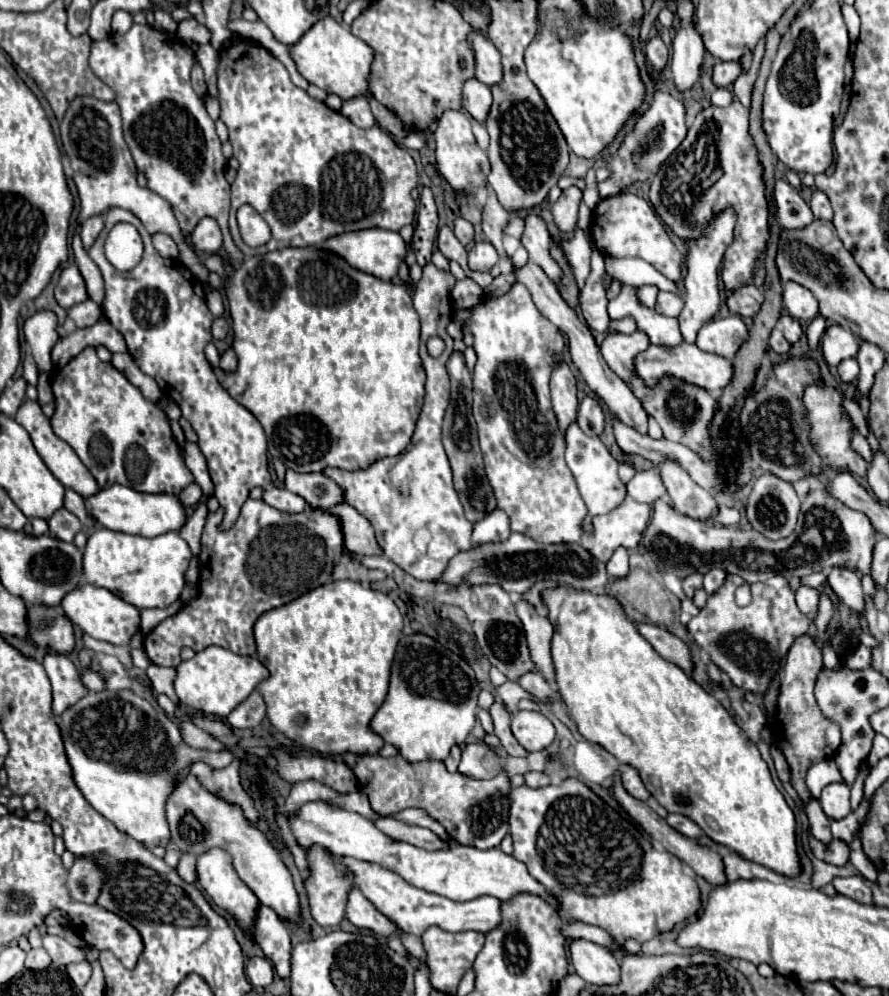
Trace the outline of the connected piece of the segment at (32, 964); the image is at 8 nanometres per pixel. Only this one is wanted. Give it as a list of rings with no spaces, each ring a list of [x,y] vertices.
[[[43,948],[31,950],[25,960],[25,968],[29,968],[29,970],[45,970],[49,964],[51,964],[51,958]]]

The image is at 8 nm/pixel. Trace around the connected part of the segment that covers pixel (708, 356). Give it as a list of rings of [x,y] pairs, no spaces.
[[[683,342],[675,348],[649,346],[643,354],[637,356],[635,372],[639,374],[639,378],[643,378],[643,382],[647,386],[655,386],[661,380],[661,376],[671,374],[671,376],[677,376],[689,384],[695,384],[695,386],[707,390],[715,398],[719,398],[722,395],[723,386],[727,386],[727,382],[731,382],[731,378],[733,378],[733,362],[719,354],[703,352],[695,344]]]

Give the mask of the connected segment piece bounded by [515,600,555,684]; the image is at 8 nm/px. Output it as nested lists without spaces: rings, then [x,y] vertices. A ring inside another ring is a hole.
[[[517,600],[517,616],[523,622],[525,636],[527,636],[527,646],[531,650],[531,662],[535,662],[537,670],[541,676],[553,684],[555,682],[555,670],[551,662],[551,638],[553,638],[553,626],[551,622],[537,614],[533,606],[529,606],[523,600]]]

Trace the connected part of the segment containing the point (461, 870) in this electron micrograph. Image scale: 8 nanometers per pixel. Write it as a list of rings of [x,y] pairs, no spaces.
[[[307,802],[299,810],[299,816],[289,822],[291,830],[297,838],[297,842],[303,848],[309,848],[313,844],[323,846],[329,854],[333,856],[353,856],[365,862],[375,862],[381,864],[383,868],[389,868],[403,876],[409,884],[415,888],[423,888],[433,894],[441,894],[449,900],[457,902],[467,902],[477,896],[489,894],[499,900],[509,900],[511,896],[519,892],[531,892],[541,898],[545,898],[555,910],[559,908],[557,900],[547,894],[547,890],[527,872],[525,864],[515,860],[513,856],[505,854],[501,848],[491,848],[491,850],[475,850],[471,846],[457,846],[453,844],[451,850],[437,850],[429,852],[417,846],[411,846],[407,842],[391,840],[385,836],[377,826],[363,818],[361,814],[347,812],[343,808],[331,806],[327,802]]]

